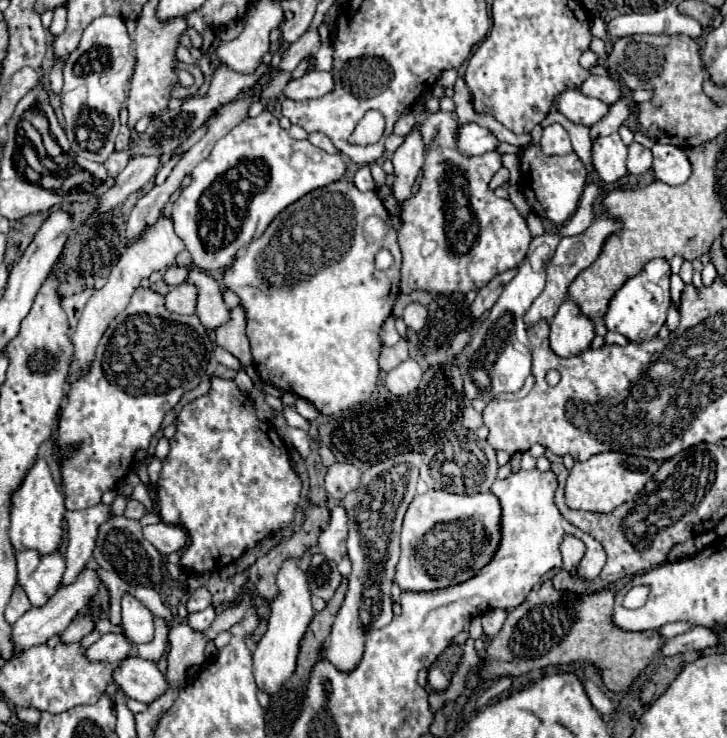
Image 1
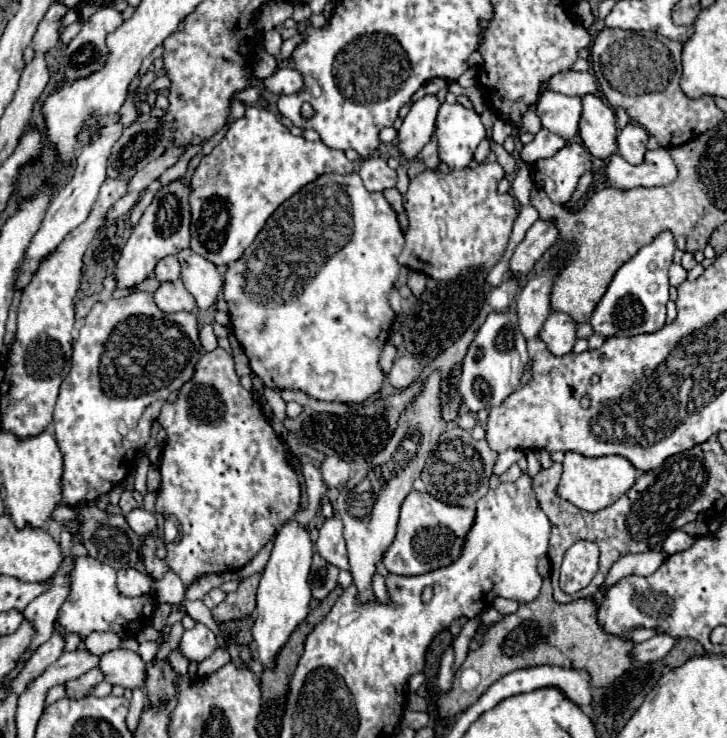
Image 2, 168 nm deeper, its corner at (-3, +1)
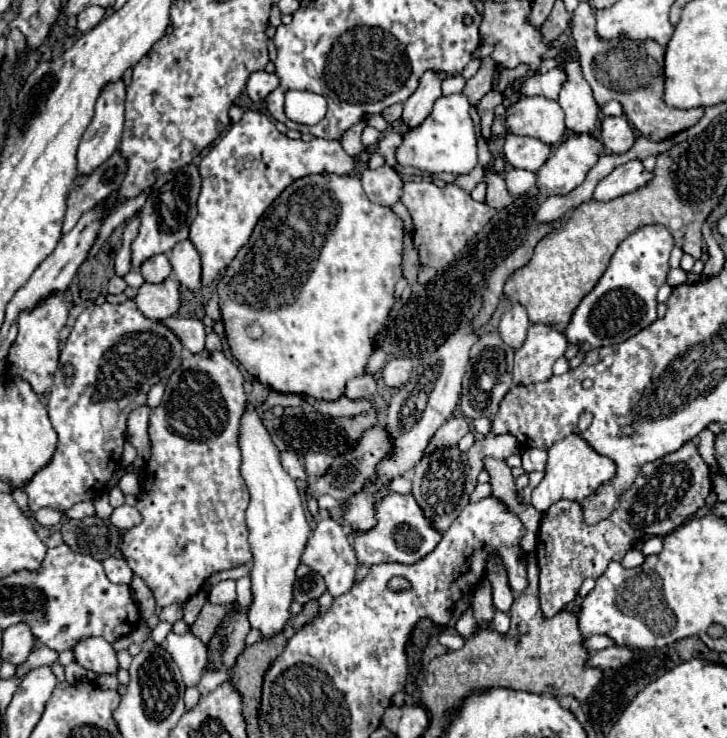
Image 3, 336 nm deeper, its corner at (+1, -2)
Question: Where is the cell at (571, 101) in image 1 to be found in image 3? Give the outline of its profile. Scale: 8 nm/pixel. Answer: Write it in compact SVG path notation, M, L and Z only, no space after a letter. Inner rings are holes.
M523 97L505 111L509 133L537 137L549 145L565 135L565 113L557 101L547 97Z

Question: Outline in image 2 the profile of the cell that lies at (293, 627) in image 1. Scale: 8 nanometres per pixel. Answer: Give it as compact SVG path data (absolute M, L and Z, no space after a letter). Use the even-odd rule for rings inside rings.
M297 520L283 522L273 536L271 556L265 570L261 572L261 582L257 588L257 608L255 608L257 618L251 628L259 660L265 668L271 668L275 664L275 656L287 642L289 634L309 614L311 590L307 584L307 576L309 576L311 556L313 556L313 542L309 538L309 530L301 526Z

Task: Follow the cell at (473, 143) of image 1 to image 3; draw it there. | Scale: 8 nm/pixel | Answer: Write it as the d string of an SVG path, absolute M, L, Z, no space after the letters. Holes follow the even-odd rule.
M463 93L451 97L439 97L431 115L415 129L403 135L403 145L397 149L397 161L401 165L413 165L429 173L453 173L463 175L477 165L477 133L469 117L469 101Z

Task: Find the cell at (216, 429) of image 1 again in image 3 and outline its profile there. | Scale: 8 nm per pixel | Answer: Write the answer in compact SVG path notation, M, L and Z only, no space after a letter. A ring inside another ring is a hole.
M207 349L183 359L179 371L175 371L175 375L167 381L161 405L151 411L151 459L143 467L143 491L137 501L143 523L131 531L125 531L121 551L133 569L133 575L147 583L159 607L185 603L201 589L211 573L253 561L249 531L245 525L249 489L241 477L239 449L241 417L245 411L247 395L243 391L241 371L223 355L223 351Z

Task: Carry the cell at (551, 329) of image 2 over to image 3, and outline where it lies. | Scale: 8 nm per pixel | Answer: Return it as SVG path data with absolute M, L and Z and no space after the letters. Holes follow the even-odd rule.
M535 323L527 331L527 341L515 351L515 383L529 385L547 381L553 375L553 363L565 355L569 341L551 325Z

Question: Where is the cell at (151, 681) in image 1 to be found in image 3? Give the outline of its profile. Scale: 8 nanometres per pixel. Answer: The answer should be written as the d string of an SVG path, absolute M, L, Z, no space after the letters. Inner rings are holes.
M85 639L73 647L75 661L97 675L117 675L117 651L105 639Z

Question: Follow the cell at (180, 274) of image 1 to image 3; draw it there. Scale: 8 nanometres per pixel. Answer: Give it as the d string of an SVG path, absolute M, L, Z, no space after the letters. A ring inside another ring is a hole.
M155 255L147 259L139 271L147 283L163 283L171 275L173 269L171 269L167 255Z

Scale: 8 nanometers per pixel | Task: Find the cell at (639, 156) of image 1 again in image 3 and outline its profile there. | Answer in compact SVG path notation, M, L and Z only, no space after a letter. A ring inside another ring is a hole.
M603 117L601 139L611 153L619 155L619 153L627 153L637 137L625 117Z

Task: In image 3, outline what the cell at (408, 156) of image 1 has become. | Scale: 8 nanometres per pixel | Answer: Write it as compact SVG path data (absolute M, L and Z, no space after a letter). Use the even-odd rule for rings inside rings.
M427 71L417 87L417 91L405 101L403 107L403 123L407 129L419 127L427 115L431 113L431 107L441 97L441 79L433 71Z

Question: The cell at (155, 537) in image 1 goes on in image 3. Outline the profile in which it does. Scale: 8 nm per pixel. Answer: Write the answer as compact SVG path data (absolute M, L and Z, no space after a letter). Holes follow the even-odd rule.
M131 505L117 507L117 509L113 511L113 515L111 515L111 523L113 523L117 529L121 529L121 531L131 529L131 527L139 525L141 521L143 521L141 513L139 513L135 507L131 507Z

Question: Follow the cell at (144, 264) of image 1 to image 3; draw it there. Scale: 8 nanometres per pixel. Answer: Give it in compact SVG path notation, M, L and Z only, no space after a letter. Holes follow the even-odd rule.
M187 165L179 171L171 171L167 175L161 175L155 185L151 187L151 193L147 197L145 207L141 209L141 227L137 239L131 243L131 265L133 269L139 269L145 259L171 251L175 243L185 241L189 235L191 221L197 215L197 197L199 197L199 171L195 165Z

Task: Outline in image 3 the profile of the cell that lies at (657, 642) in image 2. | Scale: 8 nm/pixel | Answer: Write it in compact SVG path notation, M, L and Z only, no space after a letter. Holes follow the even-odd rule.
M611 647L603 651L595 651L591 659L587 661L587 667L603 667L603 669L613 669L627 665L635 657L635 651L631 647Z

